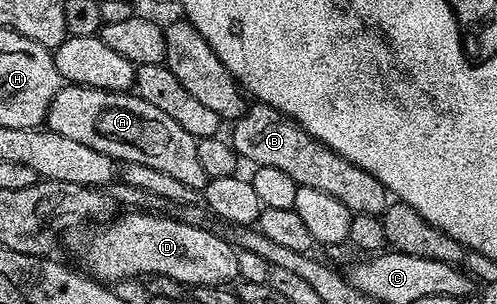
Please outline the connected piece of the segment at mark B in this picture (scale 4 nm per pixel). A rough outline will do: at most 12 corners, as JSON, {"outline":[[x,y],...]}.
{"outline":[[275,108],[232,123],[238,159],[279,168],[354,214],[389,191]]}

